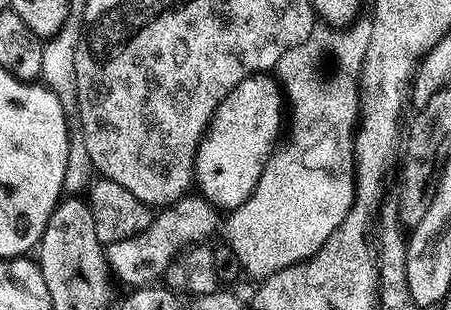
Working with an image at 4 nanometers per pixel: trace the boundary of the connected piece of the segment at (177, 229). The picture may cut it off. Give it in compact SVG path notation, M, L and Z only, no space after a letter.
M185 195L176 204L168 204L166 208L156 211L151 217L150 226L133 238L106 245L107 267L111 269L112 277L118 283L120 280L123 284L131 284L127 286L132 289L154 285L158 281L155 279L158 276L160 279L166 273L184 249L188 246L202 245L214 232L216 235L220 220L220 213L202 196Z

